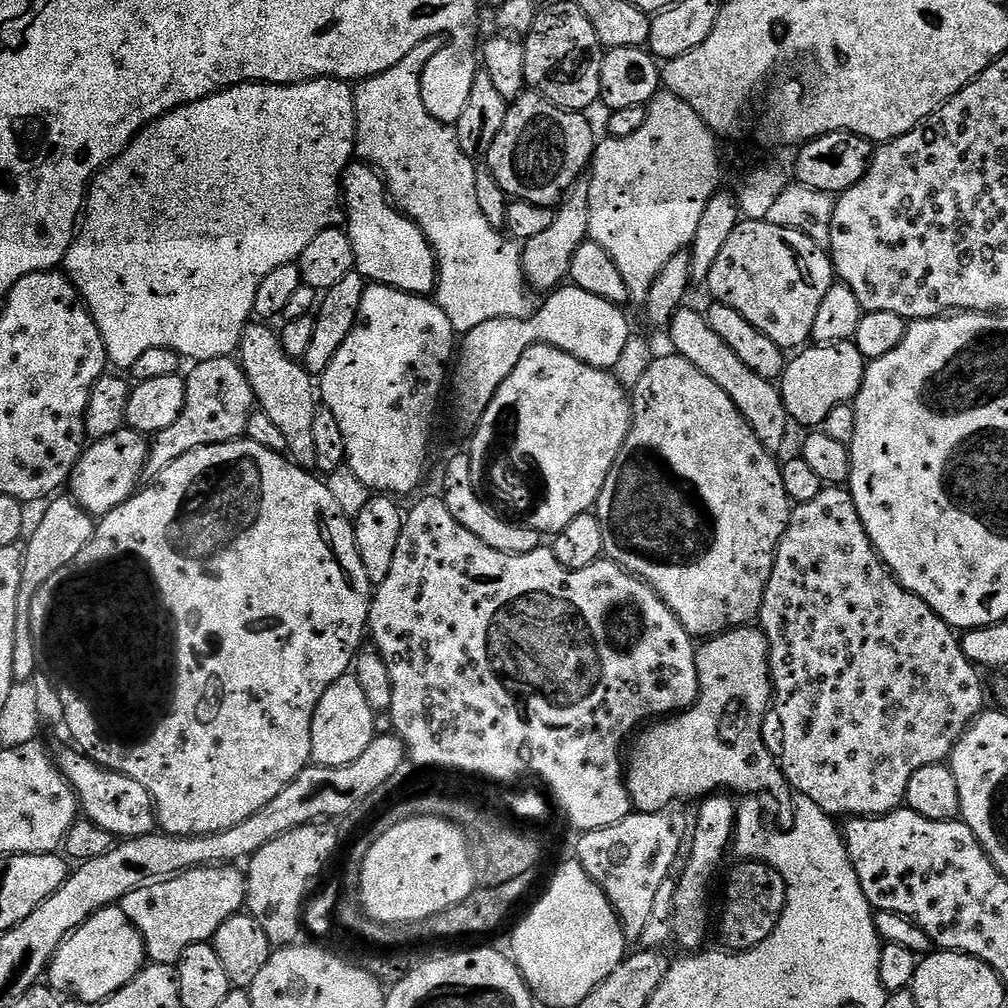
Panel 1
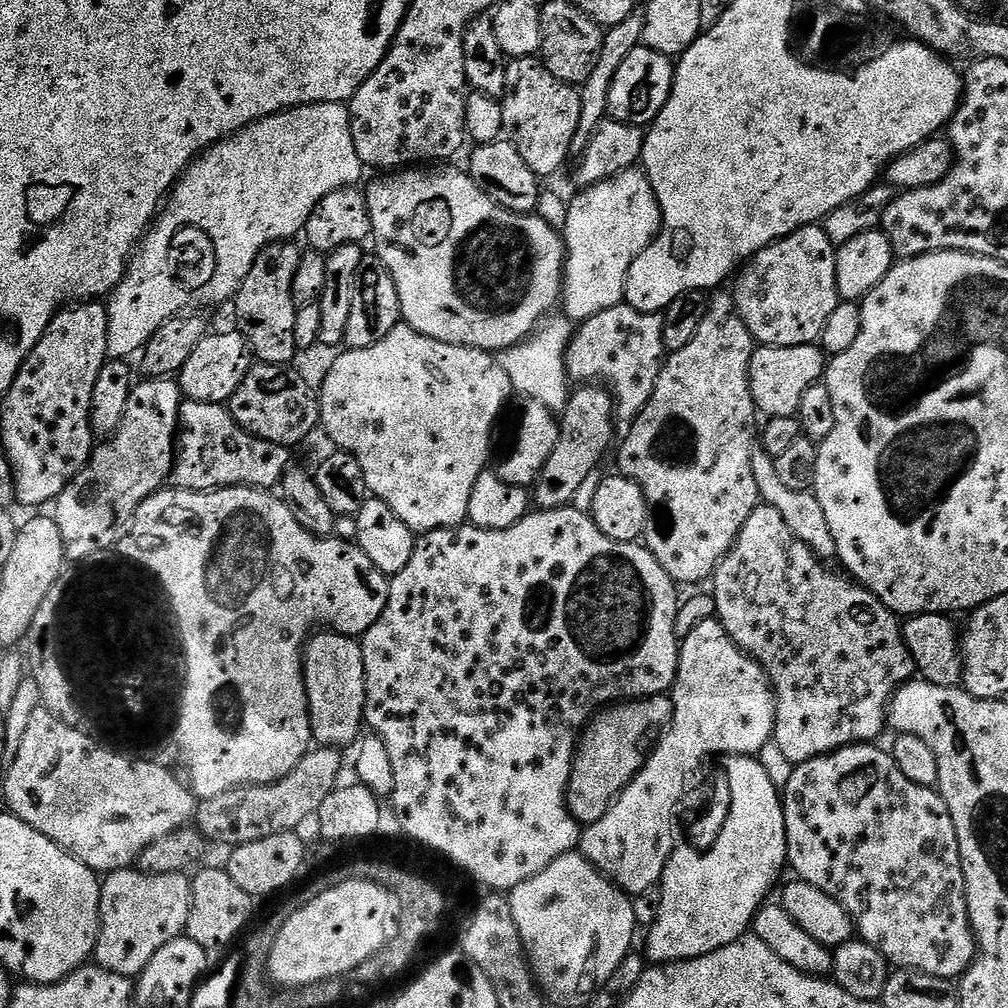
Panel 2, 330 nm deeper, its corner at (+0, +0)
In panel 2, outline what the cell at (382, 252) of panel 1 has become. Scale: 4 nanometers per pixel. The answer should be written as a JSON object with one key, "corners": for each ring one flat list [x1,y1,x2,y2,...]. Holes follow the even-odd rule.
{"corners":[[412,166,407,170,396,170,391,174,380,174,376,181,372,185,367,185,366,195,368,198,368,213,370,214,370,222,372,223,371,239,376,240,376,248,374,248,375,255,379,256,380,261,386,266,386,270,390,270,390,278,394,278,394,286,398,286,398,302,400,303,400,315,403,323,411,326,414,330,418,330,418,334,426,334,430,338,434,338,438,342,450,342,451,344,461,344,467,348,481,348,484,352,491,352,493,354,499,354,504,351,505,348,513,348,516,344,521,344,522,341,528,339,533,332,539,329,542,321,553,311,552,308,561,303,562,289,564,286,564,258,566,255,566,249,561,233,557,229,550,227,545,220,535,214,529,214,527,212,511,212,506,210,502,206,498,206,498,202,494,202,494,198,490,198,484,193,474,181,467,171,461,170,460,172,456,168,448,168,452,166]]}

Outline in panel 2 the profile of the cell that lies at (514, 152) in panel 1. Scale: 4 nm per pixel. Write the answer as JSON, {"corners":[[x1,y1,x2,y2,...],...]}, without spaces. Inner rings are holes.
{"corners":[[536,56,509,59,506,90,502,97,504,131,537,178,554,175,570,160,574,130,578,130,581,114,579,91,573,85,554,78,543,60]]}

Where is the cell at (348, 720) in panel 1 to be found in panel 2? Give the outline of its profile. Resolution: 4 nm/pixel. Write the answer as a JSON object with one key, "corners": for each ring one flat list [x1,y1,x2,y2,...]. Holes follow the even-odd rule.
{"corners":[[320,630,307,641,303,653,304,689,308,699,308,717,312,727,313,741,317,745,337,750,344,750,347,744,353,743,352,745,355,745,361,735,360,728,365,727,366,674,364,673,364,659,360,649,360,640,351,636,343,636,341,632,335,630]]}

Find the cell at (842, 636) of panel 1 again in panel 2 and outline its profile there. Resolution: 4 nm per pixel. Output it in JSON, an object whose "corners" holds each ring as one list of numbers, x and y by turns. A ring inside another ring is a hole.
{"corners":[[763,502,756,507,754,514,750,514,750,518,746,518,746,526,742,526,734,546,716,565,711,584,711,595,716,598,715,619,720,621,726,634,746,655,751,656,762,665,764,672,768,675,768,681,772,683,772,690,776,694,776,721,772,731,772,740,778,746,778,750,782,750,782,755,785,758,790,758,793,766,823,756,825,752,837,752,839,748,845,748,851,744,879,741,879,736,886,732,888,705,892,696,903,684,908,683,917,675,916,663,904,641,904,629,897,613,890,611,863,584,847,575,841,574,839,576,832,566,819,560,810,550,810,546,806,546,806,542,794,538,790,526,786,526,786,522,782,519,782,514,778,514,778,510,774,510,774,506]]}

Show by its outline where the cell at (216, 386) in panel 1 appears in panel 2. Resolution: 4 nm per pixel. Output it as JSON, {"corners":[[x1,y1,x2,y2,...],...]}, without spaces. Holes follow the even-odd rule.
{"corners":[[253,363,252,368,242,378,238,390,234,390,232,399,228,401,226,407,231,412,234,422,242,426,252,436,266,438,266,442,283,444,285,446,297,446,312,431,317,431,320,424,320,398,315,387,308,385,308,380,300,372,295,372,295,367,283,364,262,364]]}

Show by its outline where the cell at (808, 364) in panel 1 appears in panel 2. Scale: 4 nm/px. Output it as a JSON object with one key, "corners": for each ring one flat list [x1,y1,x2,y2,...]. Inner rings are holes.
{"corners":[[816,344,806,346,786,346,785,348,757,347,748,363,750,394,757,409,765,412,765,417,795,416,802,402,802,394,810,386,821,383,826,371,826,356]]}

